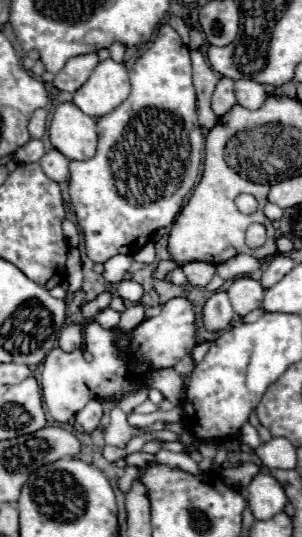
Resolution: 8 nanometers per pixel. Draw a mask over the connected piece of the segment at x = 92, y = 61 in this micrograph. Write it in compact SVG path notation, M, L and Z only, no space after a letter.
M84 54L84 56L74 56L66 62L66 66L56 74L54 86L62 92L74 94L84 82L90 78L94 66L98 64L96 54Z

